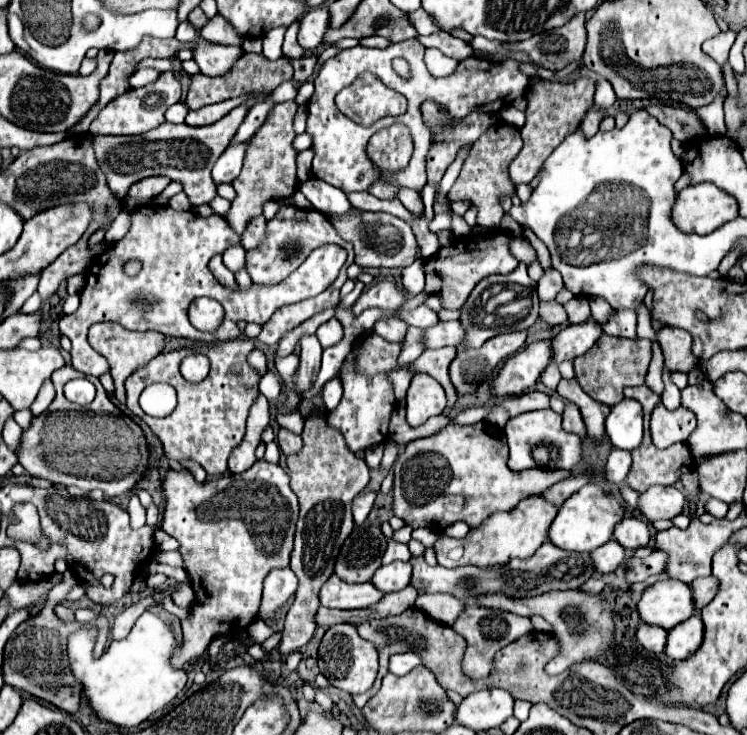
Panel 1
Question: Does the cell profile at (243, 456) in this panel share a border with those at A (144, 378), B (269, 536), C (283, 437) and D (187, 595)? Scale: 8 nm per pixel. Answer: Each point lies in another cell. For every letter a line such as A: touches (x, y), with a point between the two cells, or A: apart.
A: touches (229, 456)
B: touches (244, 471)
C: apart
D: apart

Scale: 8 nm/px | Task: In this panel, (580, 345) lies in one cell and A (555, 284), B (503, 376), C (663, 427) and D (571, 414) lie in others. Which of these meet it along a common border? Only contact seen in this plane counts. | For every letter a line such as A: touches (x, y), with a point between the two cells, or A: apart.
A: apart
B: touches (550, 351)
C: apart
D: apart

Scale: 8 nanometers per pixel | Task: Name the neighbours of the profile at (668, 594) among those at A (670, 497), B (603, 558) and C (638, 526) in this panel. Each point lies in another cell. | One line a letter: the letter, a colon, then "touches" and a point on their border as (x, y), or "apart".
A: apart
B: apart
C: apart

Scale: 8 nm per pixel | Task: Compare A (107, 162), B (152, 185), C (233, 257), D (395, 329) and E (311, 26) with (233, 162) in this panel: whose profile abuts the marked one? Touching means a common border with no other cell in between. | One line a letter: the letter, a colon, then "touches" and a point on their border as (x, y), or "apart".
A: touches (214, 165)
B: apart
C: apart
D: apart
E: apart

